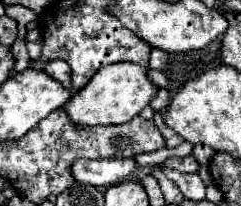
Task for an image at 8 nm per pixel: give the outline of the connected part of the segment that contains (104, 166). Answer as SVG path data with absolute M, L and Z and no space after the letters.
M97 158L97 160L75 160L71 174L79 184L89 184L97 188L109 188L123 182L135 172L135 162L131 158Z

